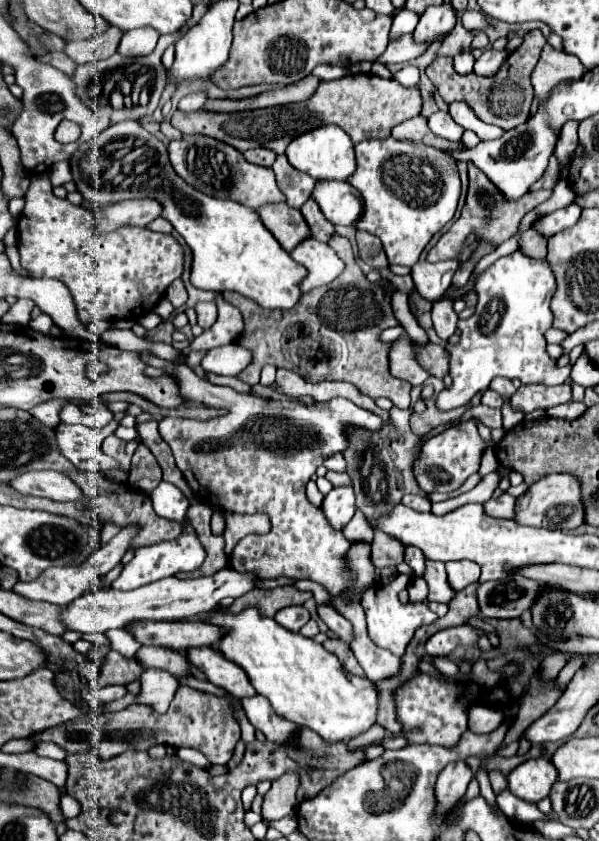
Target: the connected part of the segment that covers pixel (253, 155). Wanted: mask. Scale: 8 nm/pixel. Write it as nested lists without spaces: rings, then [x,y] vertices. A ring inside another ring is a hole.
[[[250,149],[244,153],[244,157],[254,165],[266,165],[266,167],[272,167],[276,159],[276,155],[270,149]]]

